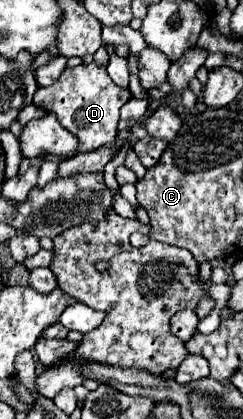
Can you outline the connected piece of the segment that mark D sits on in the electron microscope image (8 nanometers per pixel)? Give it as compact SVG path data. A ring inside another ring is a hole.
M79 64L75 68L65 68L59 80L47 88L35 92L35 104L53 112L57 120L79 140L79 152L95 152L101 146L113 144L117 140L119 110L133 96L129 88L119 88L107 74L103 66Z

